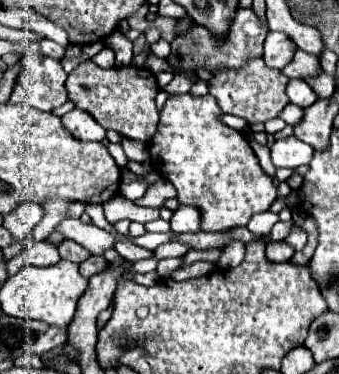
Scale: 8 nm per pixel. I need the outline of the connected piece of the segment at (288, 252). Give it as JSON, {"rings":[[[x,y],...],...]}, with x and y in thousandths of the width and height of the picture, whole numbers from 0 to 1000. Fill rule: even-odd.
{"rings":[[[826,644],[826,650],[791,650],[785,655],[785,687],[791,687],[791,698],[855,698],[861,693],[861,682],[867,682],[867,660],[861,655],[850,655],[850,650],[838,650],[838,644]]]}

